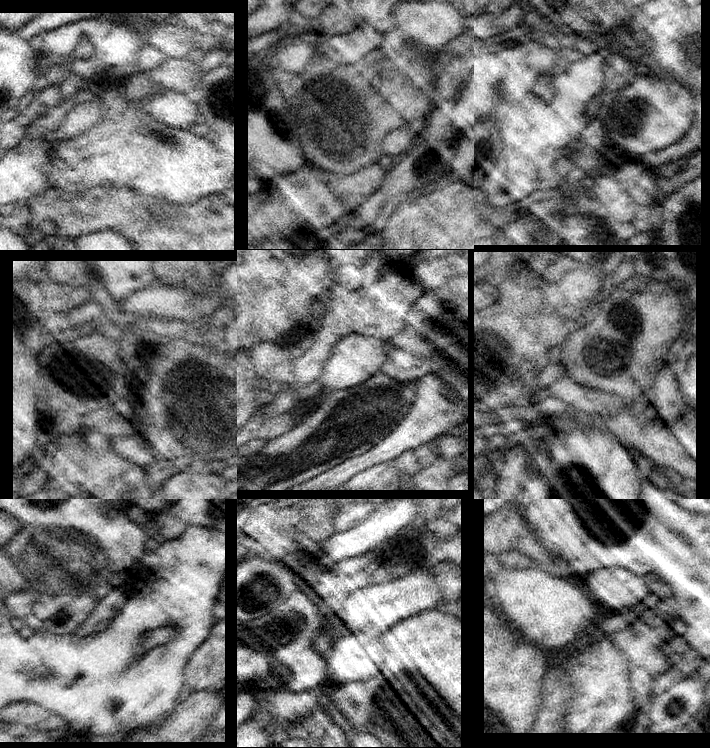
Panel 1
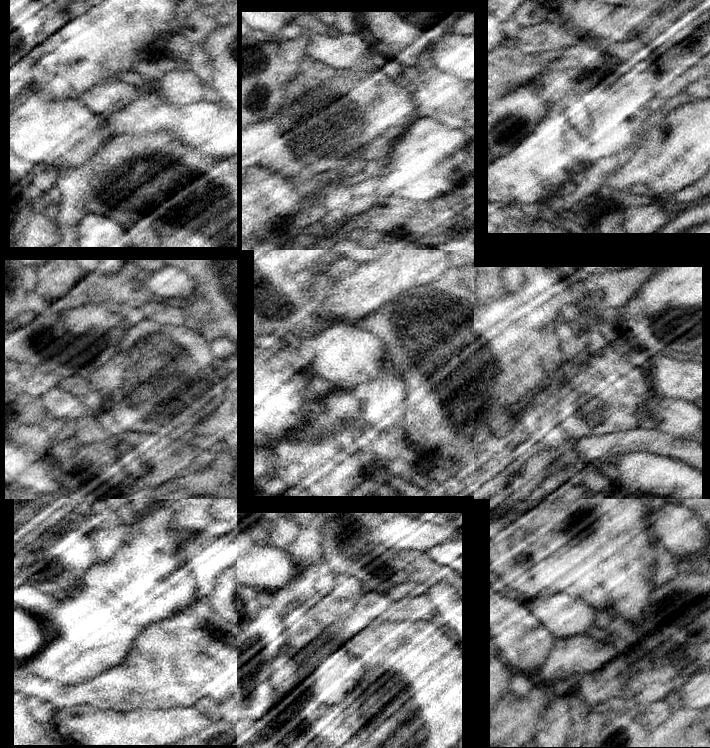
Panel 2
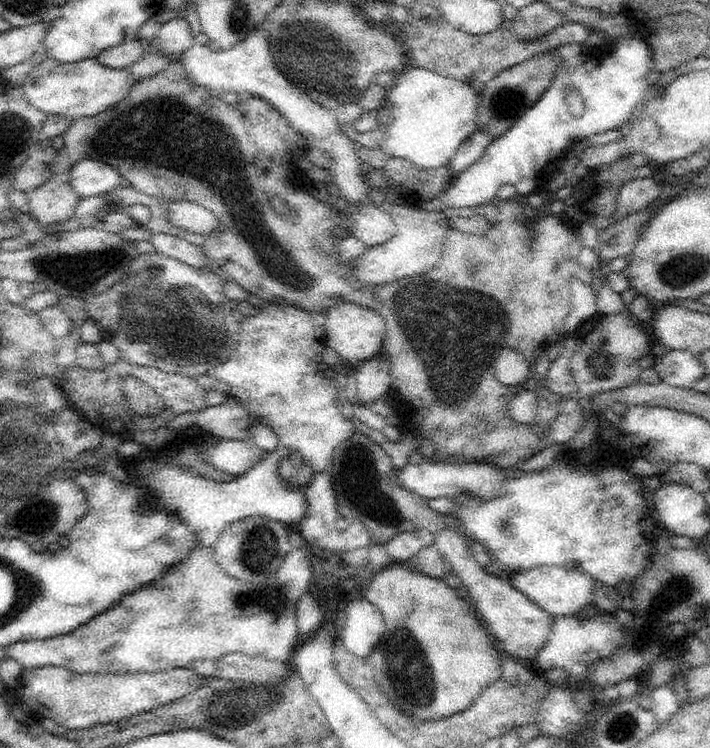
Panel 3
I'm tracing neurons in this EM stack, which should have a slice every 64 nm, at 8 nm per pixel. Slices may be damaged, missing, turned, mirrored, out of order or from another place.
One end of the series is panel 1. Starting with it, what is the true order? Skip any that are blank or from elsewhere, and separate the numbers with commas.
1, 2, 3

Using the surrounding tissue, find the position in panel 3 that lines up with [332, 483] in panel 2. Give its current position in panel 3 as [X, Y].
[322, 439]

